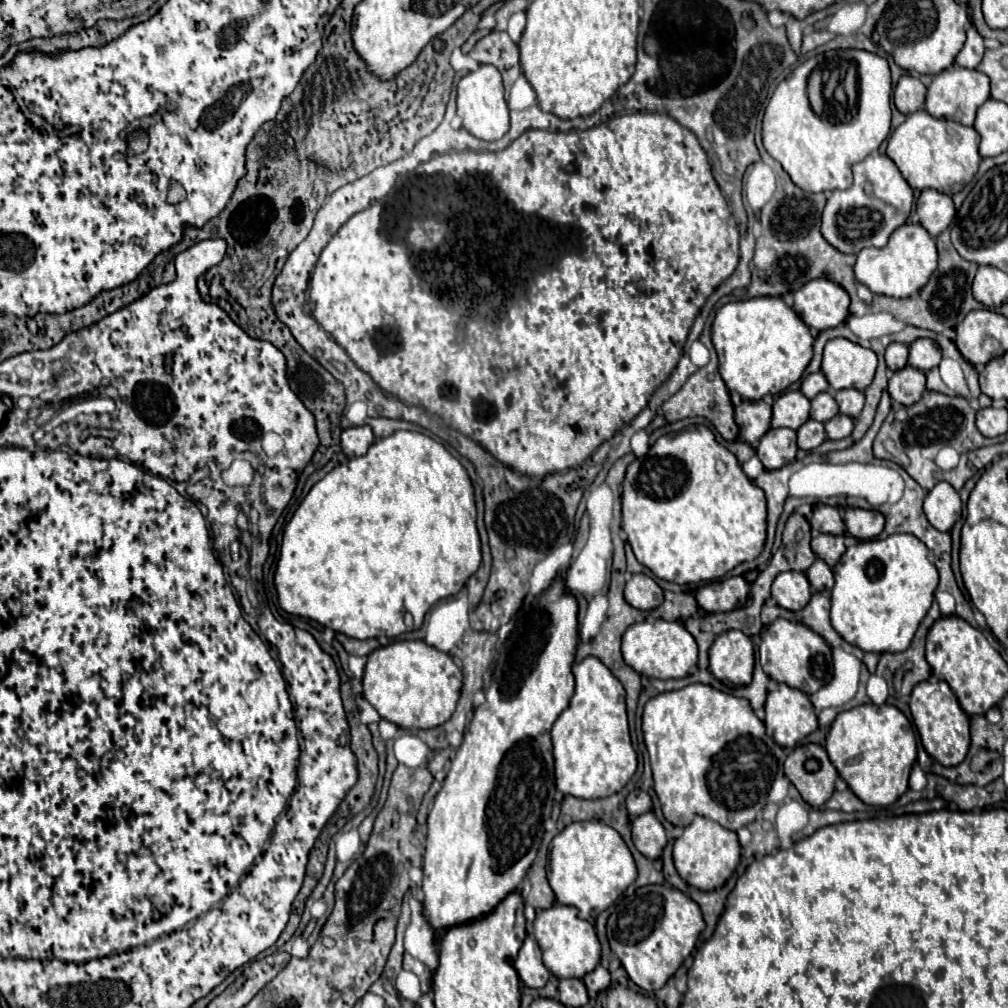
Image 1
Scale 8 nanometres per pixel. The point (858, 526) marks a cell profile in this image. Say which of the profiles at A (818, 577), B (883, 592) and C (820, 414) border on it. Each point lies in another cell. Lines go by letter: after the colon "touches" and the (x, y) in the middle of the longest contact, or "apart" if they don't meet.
A: apart
B: touches (867, 539)
C: apart

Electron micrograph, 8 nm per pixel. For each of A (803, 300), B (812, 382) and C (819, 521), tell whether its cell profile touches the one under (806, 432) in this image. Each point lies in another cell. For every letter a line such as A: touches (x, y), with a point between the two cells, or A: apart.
A: apart
B: apart
C: apart

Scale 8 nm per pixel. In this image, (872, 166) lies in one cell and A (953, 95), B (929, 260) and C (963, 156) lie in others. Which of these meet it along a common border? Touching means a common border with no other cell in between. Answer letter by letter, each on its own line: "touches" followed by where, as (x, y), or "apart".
A: apart
B: touches (887, 239)
C: touches (899, 171)

